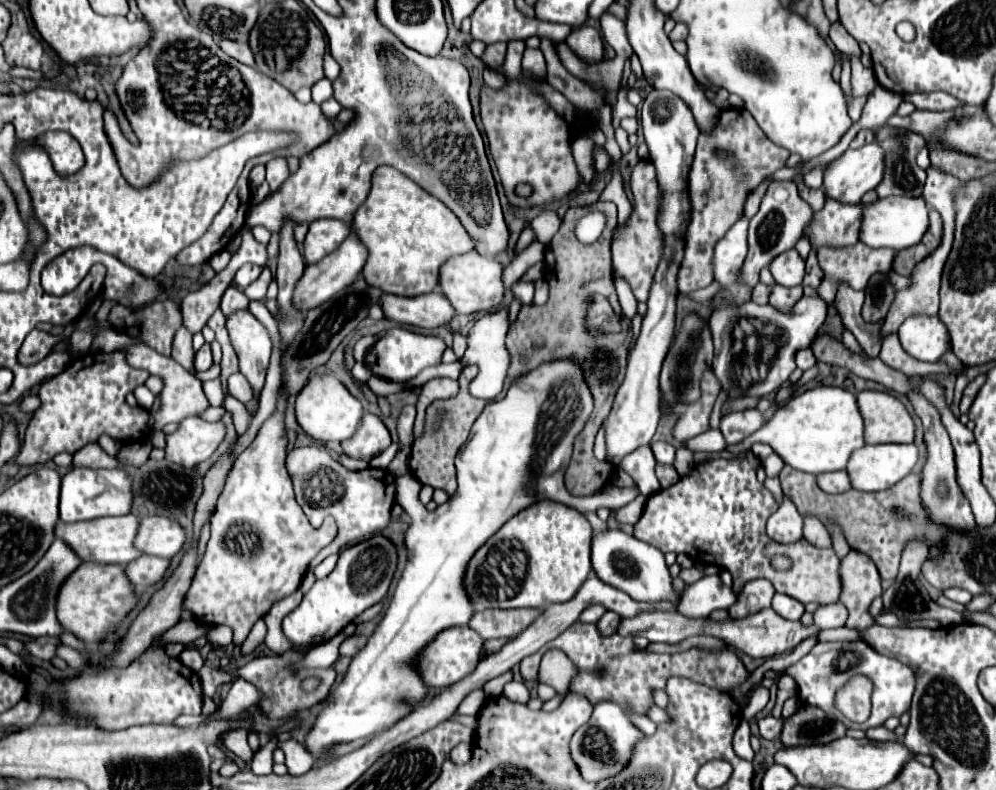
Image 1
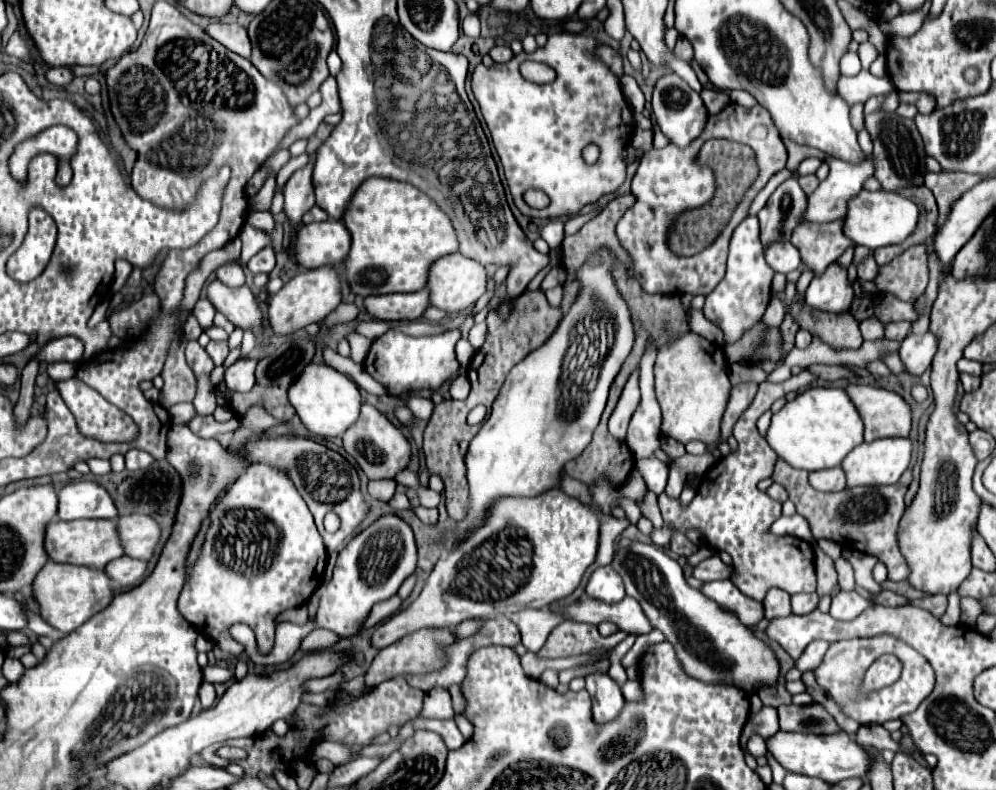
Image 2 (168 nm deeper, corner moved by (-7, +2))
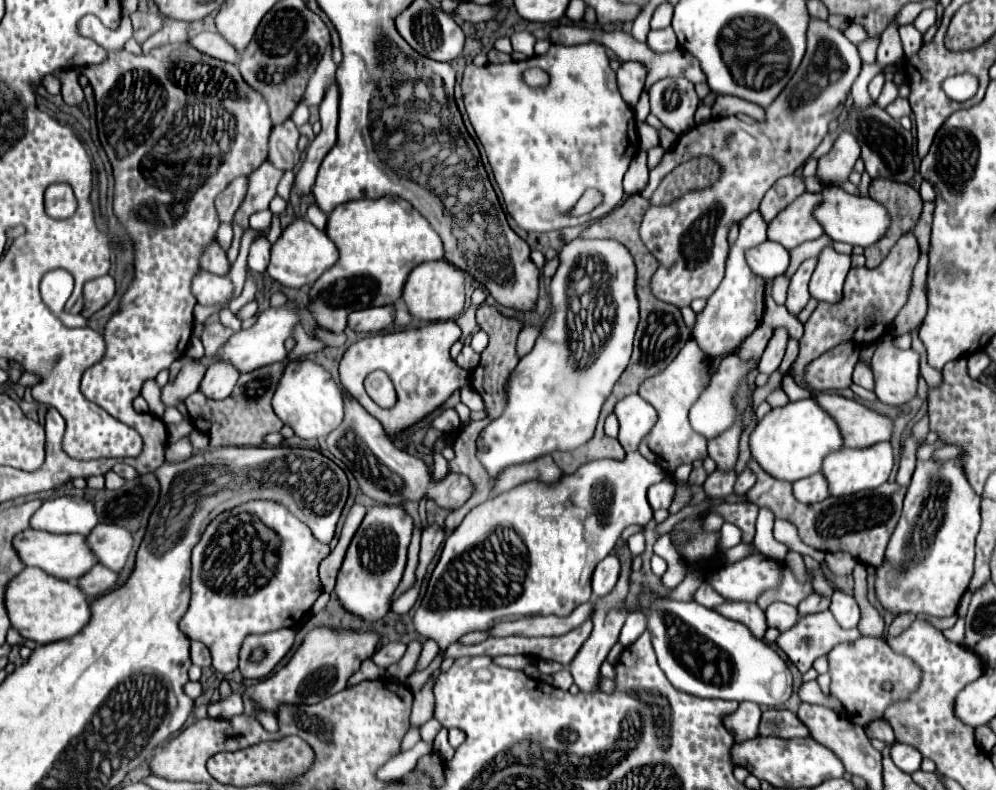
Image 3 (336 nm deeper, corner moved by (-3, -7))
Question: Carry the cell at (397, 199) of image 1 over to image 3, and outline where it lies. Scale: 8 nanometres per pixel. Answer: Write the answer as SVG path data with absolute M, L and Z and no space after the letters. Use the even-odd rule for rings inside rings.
M395 196L361 198L361 200L353 200L337 206L329 216L325 232L337 244L339 260L333 268L329 268L329 272L325 272L325 276L321 276L321 280L315 282L311 290L311 312L321 328L335 334L341 334L345 330L347 316L353 310L395 304L397 300L401 300L405 280L415 266L445 258L443 242L439 234L431 228L431 224L407 200L395 198Z

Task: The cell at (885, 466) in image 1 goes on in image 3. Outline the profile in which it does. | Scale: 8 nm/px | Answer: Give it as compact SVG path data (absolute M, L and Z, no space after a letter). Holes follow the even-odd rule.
M881 442L871 448L853 450L853 448L841 448L841 452L833 452L829 460L825 460L825 478L829 480L829 492L831 496L845 496L861 492L861 490L873 490L879 488L889 480L889 474L893 470L895 458L893 458L893 446L891 442Z

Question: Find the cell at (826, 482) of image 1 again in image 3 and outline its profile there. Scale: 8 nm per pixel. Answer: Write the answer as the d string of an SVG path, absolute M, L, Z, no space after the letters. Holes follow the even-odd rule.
M821 474L809 476L805 480L793 482L793 494L797 496L797 500L801 500L805 504L815 504L829 496L829 484L827 484L825 476L821 476Z

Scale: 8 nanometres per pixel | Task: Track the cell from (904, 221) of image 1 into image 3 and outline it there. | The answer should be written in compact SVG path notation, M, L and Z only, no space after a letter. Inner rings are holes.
M837 186L823 188L823 196L825 196L825 204L821 204L821 208L817 208L817 212L813 212L813 216L817 216L817 220L821 220L821 226L825 228L825 234L833 242L847 242L851 246L869 248L871 244L885 238L885 234L889 232L891 214L877 200L873 200L869 196L867 198L851 196Z

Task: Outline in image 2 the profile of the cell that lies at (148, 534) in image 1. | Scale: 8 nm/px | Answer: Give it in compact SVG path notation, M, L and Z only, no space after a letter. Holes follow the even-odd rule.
M149 515L119 517L119 521L117 521L117 533L121 535L121 547L125 547L125 555L133 557L133 559L141 559L141 561L147 561L151 557L157 541L159 541L159 525Z

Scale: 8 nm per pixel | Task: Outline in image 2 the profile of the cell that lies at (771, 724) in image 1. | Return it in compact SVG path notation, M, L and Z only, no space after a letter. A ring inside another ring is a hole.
M761 707L761 711L751 713L751 717L745 723L745 729L741 733L741 745L745 747L751 735L761 735L767 739L769 735L775 735L779 731L779 721L777 721L777 709L773 707Z

